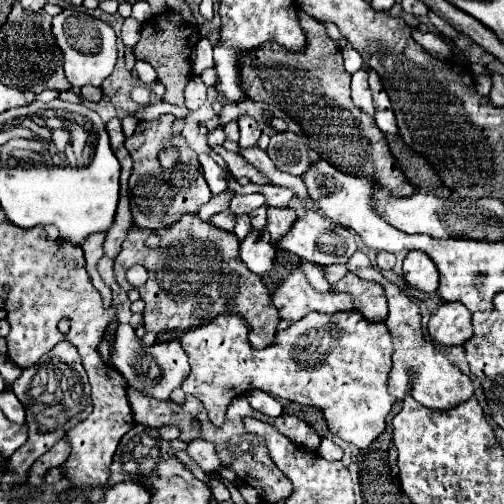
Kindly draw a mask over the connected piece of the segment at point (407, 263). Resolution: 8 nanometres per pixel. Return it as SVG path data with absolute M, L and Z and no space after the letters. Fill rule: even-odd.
M413 250L407 254L403 260L403 278L411 288L417 288L425 294L437 290L437 268L423 252Z

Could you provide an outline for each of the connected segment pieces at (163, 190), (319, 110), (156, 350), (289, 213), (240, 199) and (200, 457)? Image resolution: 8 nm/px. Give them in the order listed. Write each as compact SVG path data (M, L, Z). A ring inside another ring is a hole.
M163 114L151 122L139 122L135 134L125 140L125 148L133 158L133 174L129 178L129 196L131 196L131 214L133 222L143 228L159 230L175 224L183 214L197 214L201 206L211 200L211 190L203 178L197 154L187 146L183 134L173 134L175 116ZM175 144L181 154L179 166L171 170L163 170L157 162L157 154L163 146Z
M299 12L299 16L301 28L305 28L307 36L305 52L301 52L301 56L289 56L289 52L285 52L285 48L277 48L277 44L269 44L269 48L253 52L253 56L245 60L245 72L241 72L241 84L245 84L247 96L279 110L283 120L289 124L289 130L305 136L309 148L341 172L353 176L363 174L377 182L383 190L399 196L411 196L415 188L397 168L387 148L385 134L377 128L373 116L363 114L351 102L351 76L343 68L341 50L337 50L321 22L305 16L305 12Z
M119 324L111 360L113 360L113 366L125 376L125 380L131 388L141 390L155 400L169 400L171 392L175 388L179 388L183 384L183 380L189 376L189 362L187 362L187 356L183 352L179 340L161 342L161 344L143 348L141 340L137 340L135 330L129 324Z
M269 208L267 210L265 230L271 234L273 246L277 246L277 240L281 240L291 230L295 220L297 220L297 214L291 208Z
M247 194L247 196L235 196L231 200L231 212L233 214L251 214L253 210L257 210L259 206L265 204L265 196L263 194Z
M193 440L187 444L187 454L193 458L193 462L205 472L215 472L219 470L221 462L219 462L219 456L215 454L215 448L213 444L209 444L207 440Z

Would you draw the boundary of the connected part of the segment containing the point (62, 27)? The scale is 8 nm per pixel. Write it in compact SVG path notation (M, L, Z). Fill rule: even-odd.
M65 8L61 14L53 16L53 36L63 52L63 70L73 88L81 88L85 84L101 86L101 82L113 72L117 58L117 36L103 20L93 18L81 8Z

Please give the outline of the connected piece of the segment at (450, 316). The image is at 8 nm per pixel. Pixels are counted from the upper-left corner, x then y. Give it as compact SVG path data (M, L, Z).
M457 302L441 304L441 308L431 314L427 330L429 336L443 346L463 346L469 336L473 336L471 312Z

